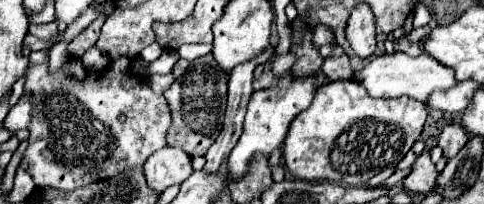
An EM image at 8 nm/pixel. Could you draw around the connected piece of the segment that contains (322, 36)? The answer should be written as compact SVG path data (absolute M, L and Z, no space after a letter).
M315 26L315 46L321 48L323 44L331 44L331 42L333 42L331 30L327 30L327 26Z

